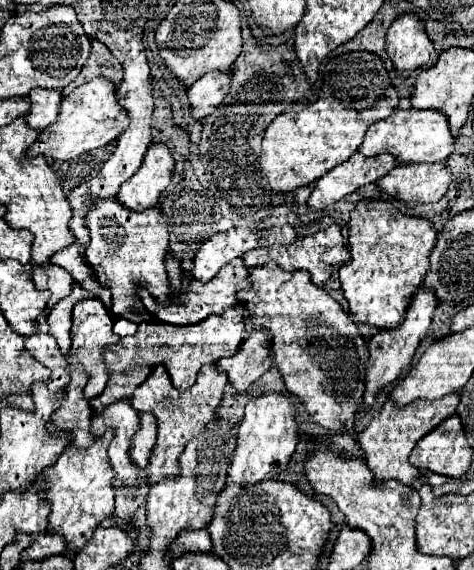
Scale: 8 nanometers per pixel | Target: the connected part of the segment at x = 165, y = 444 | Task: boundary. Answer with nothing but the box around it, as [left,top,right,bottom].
[131,364,227,484]

